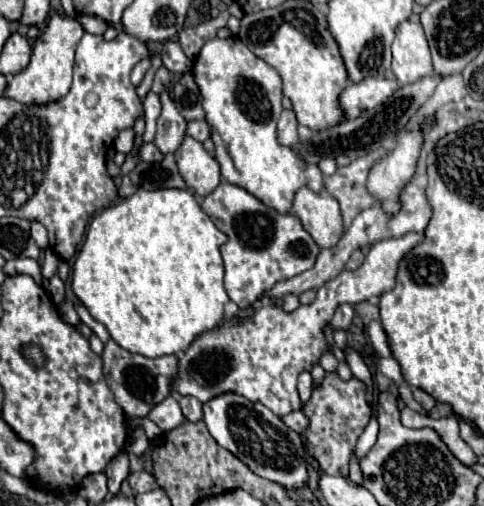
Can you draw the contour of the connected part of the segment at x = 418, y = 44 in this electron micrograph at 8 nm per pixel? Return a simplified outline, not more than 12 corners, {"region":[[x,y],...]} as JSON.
{"region":[[406,20],[392,42],[392,72],[400,84],[436,82],[420,24]]}

